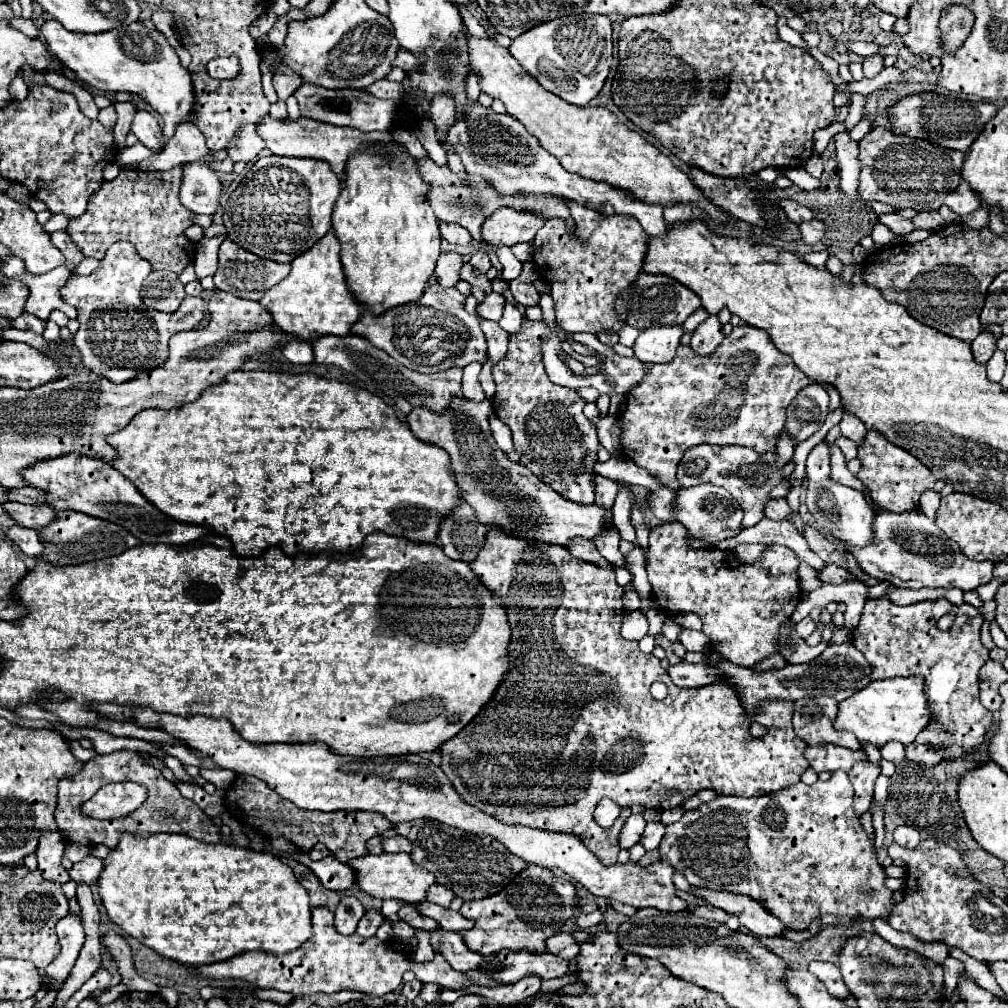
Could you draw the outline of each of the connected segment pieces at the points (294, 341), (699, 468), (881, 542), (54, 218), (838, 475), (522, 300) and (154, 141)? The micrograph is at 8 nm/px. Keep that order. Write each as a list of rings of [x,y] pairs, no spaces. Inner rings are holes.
[[[289,337],[287,345],[283,347],[283,355],[293,363],[311,363],[313,361],[311,345],[297,339],[297,337]]]
[[[701,443],[701,445],[695,445],[685,451],[685,455],[677,467],[677,479],[679,479],[681,487],[693,487],[693,485],[701,485],[701,483],[713,483],[713,485],[725,487],[733,497],[739,499],[739,505],[745,511],[747,519],[743,519],[741,525],[751,527],[765,517],[765,505],[769,501],[773,501],[773,497],[771,497],[773,487],[777,487],[779,483],[785,481],[785,483],[789,483],[789,491],[793,489],[791,477],[783,477],[781,471],[783,471],[783,467],[777,465],[777,453],[759,455],[745,447],[715,447],[715,445]]]
[[[919,509],[909,513],[877,513],[873,521],[875,539],[869,547],[849,547],[857,557],[859,567],[881,581],[889,581],[895,587],[921,589],[921,587],[959,587],[963,591],[973,591],[979,585],[991,581],[993,563],[991,561],[971,561],[943,531],[929,521]]]
[[[57,213],[57,215],[51,215],[51,219],[45,223],[43,229],[45,229],[47,233],[53,233],[53,231],[57,231],[57,229],[65,229],[65,227],[67,227],[67,221],[69,221],[67,215]]]
[[[829,443],[829,447],[831,447],[831,479],[837,481],[837,483],[845,483],[847,487],[853,487],[857,491],[865,491],[867,493],[865,485],[847,469],[841,449],[835,443]]]
[[[511,281],[509,291],[511,291],[513,299],[523,307],[539,303],[539,293],[531,281]]]
[[[135,111],[131,133],[139,137],[139,141],[151,149],[161,149],[163,145],[163,133],[161,127],[151,111]]]

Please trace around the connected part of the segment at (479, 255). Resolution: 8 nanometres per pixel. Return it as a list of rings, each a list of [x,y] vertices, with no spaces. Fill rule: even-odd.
[[[478,251],[471,257],[469,262],[474,268],[477,268],[481,274],[485,274],[491,267],[491,261],[488,255],[482,251]]]

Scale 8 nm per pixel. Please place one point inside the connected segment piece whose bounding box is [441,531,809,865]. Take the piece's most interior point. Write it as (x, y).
(573, 721)

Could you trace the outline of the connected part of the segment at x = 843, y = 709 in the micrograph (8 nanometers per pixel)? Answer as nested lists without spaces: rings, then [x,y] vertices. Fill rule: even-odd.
[[[893,677],[885,681],[873,681],[865,689],[857,691],[849,699],[839,703],[837,719],[833,721],[833,729],[849,731],[857,737],[859,745],[867,743],[875,747],[883,747],[889,741],[899,741],[903,745],[913,743],[917,733],[929,723],[931,713],[927,701],[923,697],[923,679],[921,677]],[[879,695],[879,699],[875,697]]]

